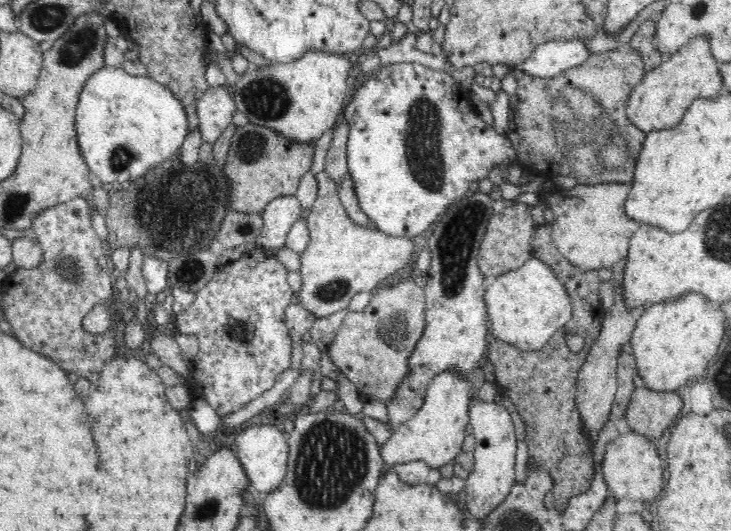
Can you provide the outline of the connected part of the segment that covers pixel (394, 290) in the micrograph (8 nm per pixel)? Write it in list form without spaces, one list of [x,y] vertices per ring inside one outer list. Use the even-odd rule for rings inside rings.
[[[410,278],[408,280],[395,281],[387,286],[379,287],[377,291],[374,291],[368,304],[360,311],[348,312],[344,317],[342,324],[338,333],[335,335],[334,340],[330,344],[330,347],[327,348],[328,358],[332,360],[334,366],[338,368],[338,374],[342,374],[342,378],[346,378],[346,382],[353,382],[357,388],[357,391],[361,394],[362,397],[378,397],[380,401],[386,404],[390,398],[394,398],[397,393],[397,388],[399,387],[399,382],[409,373],[409,362],[407,362],[410,353],[414,350],[414,347],[417,346],[418,340],[422,338],[425,328],[425,292],[423,291],[423,284],[420,280]]]

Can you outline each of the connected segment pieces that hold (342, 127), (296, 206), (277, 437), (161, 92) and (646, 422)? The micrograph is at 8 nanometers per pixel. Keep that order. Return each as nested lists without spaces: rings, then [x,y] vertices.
[[[340,121],[333,130],[333,136],[325,157],[325,171],[334,179],[337,188],[344,176],[348,175],[348,163],[346,160],[346,141],[348,140],[349,124]]]
[[[292,195],[272,199],[260,214],[264,226],[254,246],[273,250],[285,246],[290,228],[298,222],[298,218],[305,215],[305,211],[300,205],[300,200]]]
[[[254,421],[241,427],[240,433],[235,435],[233,452],[240,461],[241,467],[246,471],[251,489],[258,492],[272,492],[278,488],[286,478],[289,446],[287,433],[280,425],[259,424]]]
[[[104,65],[101,69],[92,73],[89,76],[89,79],[86,79],[85,85],[82,87],[81,93],[78,95],[76,108],[75,129],[80,154],[92,176],[98,176],[102,183],[112,183],[115,180],[119,183],[132,182],[132,180],[140,178],[144,173],[148,173],[149,170],[153,169],[156,165],[160,165],[162,161],[173,158],[177,154],[176,152],[178,152],[184,138],[186,138],[186,135],[190,133],[193,127],[193,124],[186,118],[182,103],[165,86],[162,86],[159,82],[152,80],[150,77],[139,77],[128,74],[122,69],[122,66],[113,67]]]
[[[638,386],[630,395],[630,400],[625,410],[623,418],[626,419],[631,431],[641,434],[644,438],[649,438],[656,442],[661,438],[666,429],[670,429],[674,420],[680,416],[683,407],[682,399],[676,391],[656,391],[650,390],[646,386]]]

